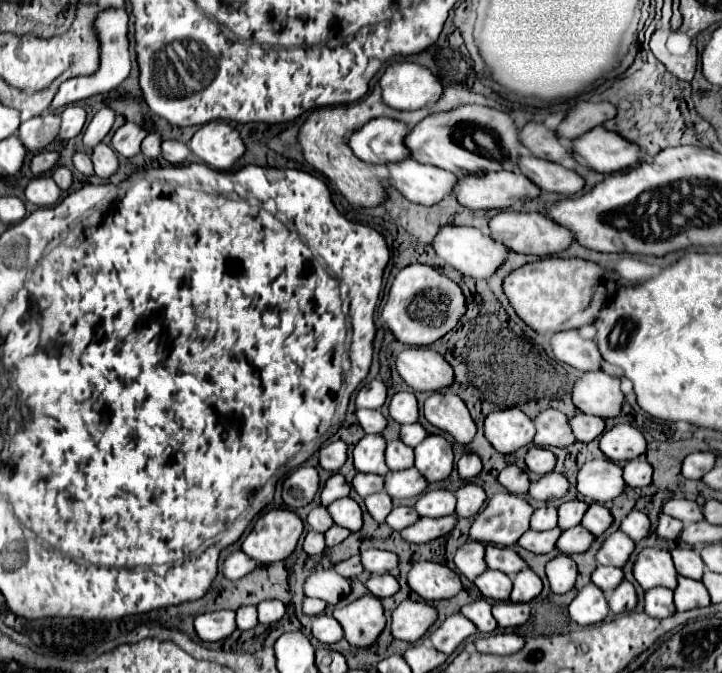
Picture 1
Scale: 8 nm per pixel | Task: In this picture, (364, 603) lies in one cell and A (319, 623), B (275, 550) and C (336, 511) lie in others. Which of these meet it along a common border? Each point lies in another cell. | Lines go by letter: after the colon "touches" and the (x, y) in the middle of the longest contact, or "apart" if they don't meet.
A: touches (339, 624)
B: apart
C: apart

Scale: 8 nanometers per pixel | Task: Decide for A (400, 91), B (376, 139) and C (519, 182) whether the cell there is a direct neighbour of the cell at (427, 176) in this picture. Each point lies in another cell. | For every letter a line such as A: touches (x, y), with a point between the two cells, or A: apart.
A: apart
B: touches (397, 161)
C: touches (452, 186)

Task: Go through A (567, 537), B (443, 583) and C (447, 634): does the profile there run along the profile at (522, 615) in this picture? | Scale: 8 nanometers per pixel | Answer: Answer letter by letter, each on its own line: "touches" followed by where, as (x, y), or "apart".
A: apart
B: apart
C: apart

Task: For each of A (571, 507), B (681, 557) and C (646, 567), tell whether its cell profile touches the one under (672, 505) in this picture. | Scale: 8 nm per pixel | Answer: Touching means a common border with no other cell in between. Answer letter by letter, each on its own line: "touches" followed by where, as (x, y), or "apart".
A: apart
B: apart
C: apart

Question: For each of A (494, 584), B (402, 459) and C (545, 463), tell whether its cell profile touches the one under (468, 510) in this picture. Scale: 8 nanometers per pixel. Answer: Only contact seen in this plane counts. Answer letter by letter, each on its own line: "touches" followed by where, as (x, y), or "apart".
A: apart
B: apart
C: apart

